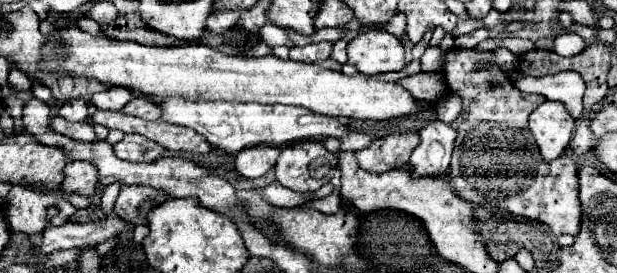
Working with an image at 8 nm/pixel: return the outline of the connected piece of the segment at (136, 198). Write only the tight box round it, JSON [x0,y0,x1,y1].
[115,186,165,224]

